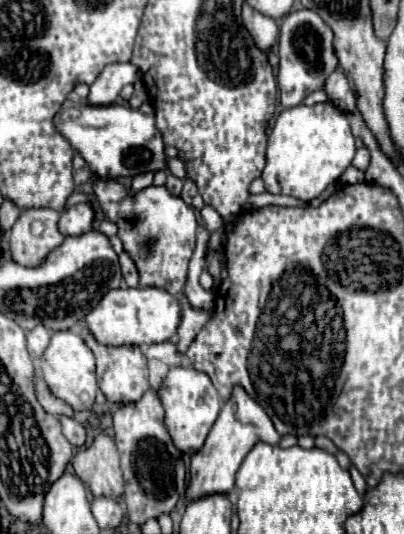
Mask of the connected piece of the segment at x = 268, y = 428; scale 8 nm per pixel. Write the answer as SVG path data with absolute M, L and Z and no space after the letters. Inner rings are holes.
M235 386L231 398L225 402L219 418L215 420L203 448L191 458L185 502L193 502L193 500L199 500L211 494L229 494L235 486L235 472L239 470L249 450L257 442L262 441L275 446L279 444L279 440L281 436L273 428L273 422L265 414L265 410L255 400L251 400L243 388Z

